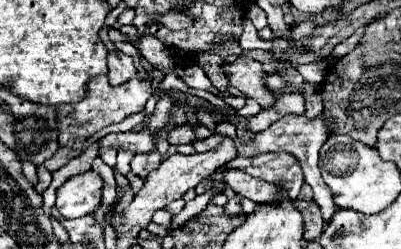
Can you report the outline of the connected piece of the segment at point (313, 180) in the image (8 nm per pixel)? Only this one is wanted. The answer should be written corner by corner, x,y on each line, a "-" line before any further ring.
324,113
316,115
316,117
306,117
306,115
286,115
282,119
278,119
276,123
272,123
266,131
262,133
256,133
250,141
240,141
238,137
234,139
236,147
240,147
240,155
258,155
258,153
268,153
268,151
288,151
288,153
294,153
300,163
302,163
302,169
304,169
304,177
306,177
306,183
314,189
314,201
320,205
322,209
322,217
324,221
328,221
334,211
336,211
336,205
332,203
332,191
328,191
326,183
322,181
322,175
320,175
320,169
316,167
316,157
318,157
318,151
320,147
324,145
324,141
328,139
330,135
330,125
336,123
334,117
326,117

